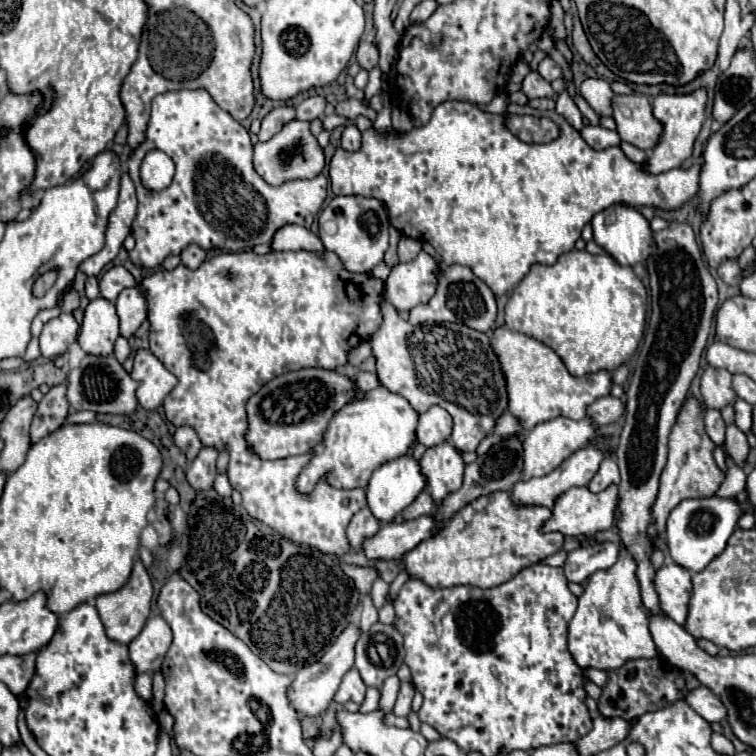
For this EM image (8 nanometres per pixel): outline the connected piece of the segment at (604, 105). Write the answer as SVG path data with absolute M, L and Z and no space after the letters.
M586 78L580 84L580 94L584 96L584 100L590 104L590 108L598 114L598 116L612 116L612 98L614 92L610 88L610 84L602 78Z

